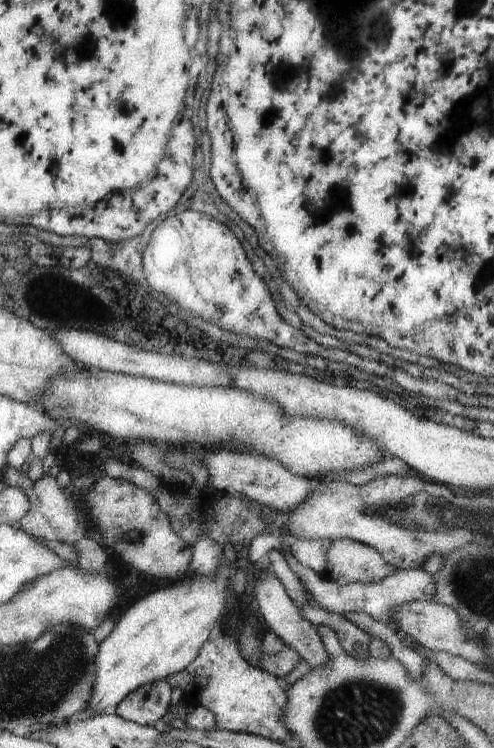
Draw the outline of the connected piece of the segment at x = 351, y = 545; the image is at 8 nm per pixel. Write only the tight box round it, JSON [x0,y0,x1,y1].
[322,539,395,585]

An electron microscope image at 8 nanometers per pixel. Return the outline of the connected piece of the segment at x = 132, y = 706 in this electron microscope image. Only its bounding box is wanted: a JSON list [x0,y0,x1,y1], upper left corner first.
[111,679,171,732]

